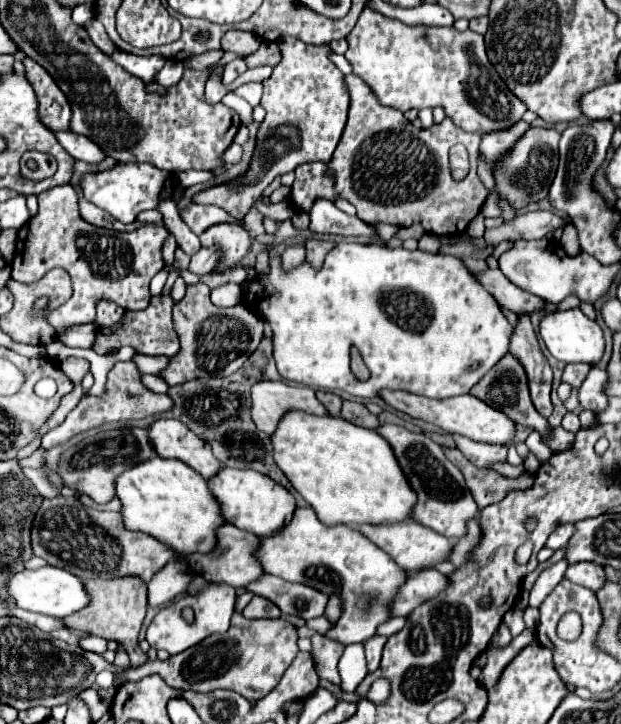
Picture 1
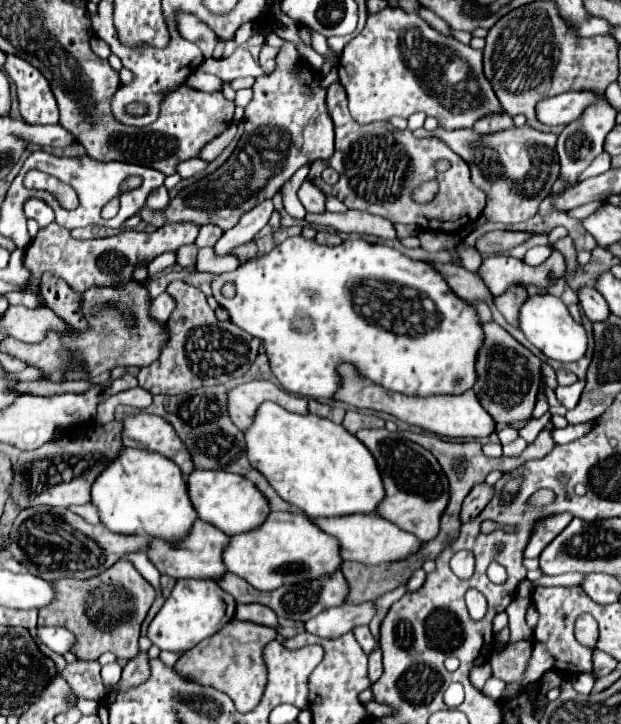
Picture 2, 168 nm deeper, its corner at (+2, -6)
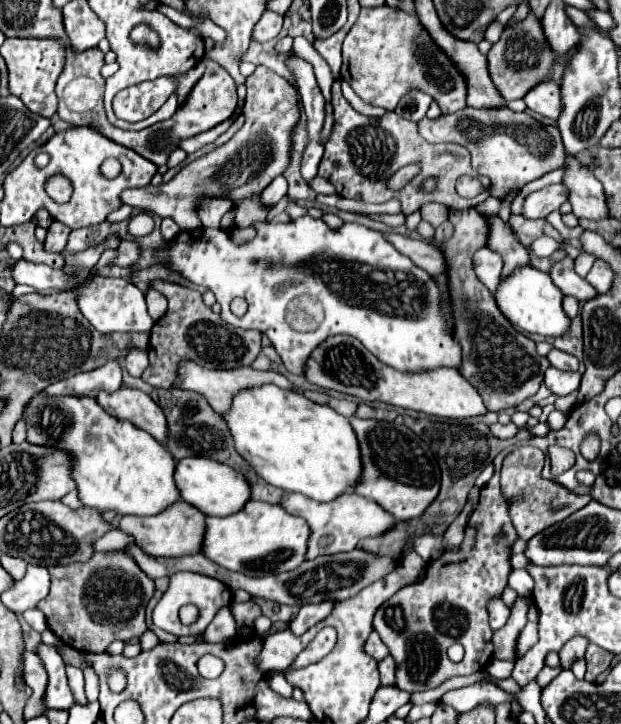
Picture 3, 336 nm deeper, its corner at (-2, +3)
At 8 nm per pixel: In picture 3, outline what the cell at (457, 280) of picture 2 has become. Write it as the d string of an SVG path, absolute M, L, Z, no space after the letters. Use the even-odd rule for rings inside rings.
M384 234L384 238L404 256L408 256L418 268L426 270L430 276L444 274L444 256L436 246L430 246L426 240L414 240L402 234Z

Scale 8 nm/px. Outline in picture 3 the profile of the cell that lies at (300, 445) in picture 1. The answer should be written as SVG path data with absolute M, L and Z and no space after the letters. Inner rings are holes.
M262 384L240 390L230 410L220 414L232 434L236 452L256 474L284 492L298 492L318 502L350 492L360 480L360 448L348 418L336 410L314 404L296 390Z

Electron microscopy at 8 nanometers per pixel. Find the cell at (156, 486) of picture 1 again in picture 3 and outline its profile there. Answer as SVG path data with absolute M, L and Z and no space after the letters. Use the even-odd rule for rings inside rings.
M34 394L24 406L22 418L26 420L26 442L36 446L50 446L66 452L72 458L70 478L76 482L78 498L84 506L104 510L116 510L120 516L136 514L136 516L152 516L180 500L180 494L174 484L174 468L176 462L168 454L168 450L154 440L148 432L136 428L128 420L118 420L110 416L102 406L98 406L96 398L88 396L50 396L50 394Z

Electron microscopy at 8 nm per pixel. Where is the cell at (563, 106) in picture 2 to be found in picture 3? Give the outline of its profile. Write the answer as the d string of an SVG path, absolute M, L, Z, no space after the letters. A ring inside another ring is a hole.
M544 80L524 96L524 102L528 110L556 120L560 116L560 86L552 80Z

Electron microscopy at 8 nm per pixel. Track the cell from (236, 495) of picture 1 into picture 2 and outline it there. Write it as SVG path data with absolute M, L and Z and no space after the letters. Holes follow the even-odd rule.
M194 471L188 477L188 489L192 505L196 507L200 519L220 527L226 535L238 535L242 531L254 531L264 523L270 513L270 503L264 493L242 475L232 475L224 471Z

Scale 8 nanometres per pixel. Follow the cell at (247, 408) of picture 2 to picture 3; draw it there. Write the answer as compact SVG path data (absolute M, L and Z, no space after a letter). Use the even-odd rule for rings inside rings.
M182 360L178 364L178 374L176 374L176 380L174 380L174 386L180 388L180 390L190 390L190 392L196 392L200 396L206 398L206 402L216 410L216 412L222 412L224 408L230 406L230 400L236 392L244 390L244 388L250 388L250 386L258 386L258 384L278 384L280 388L294 388L282 374L278 372L260 372L260 370L254 370L250 366L244 366L244 368L234 368L234 370L210 370L210 368L204 368L192 360Z

